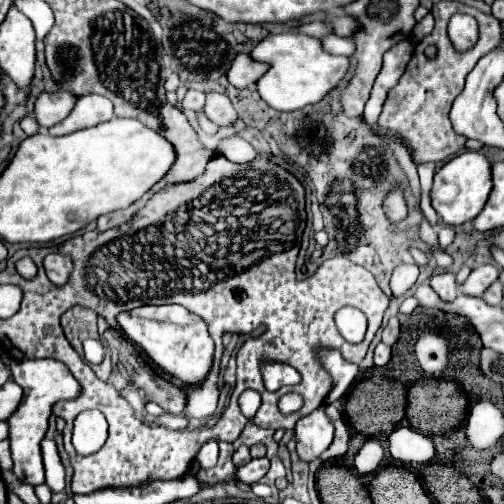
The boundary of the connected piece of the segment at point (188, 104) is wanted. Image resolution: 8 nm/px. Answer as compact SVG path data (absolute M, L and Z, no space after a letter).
M189 90L181 102L181 108L189 108L189 110L201 110L203 106L205 106L205 94L197 90Z

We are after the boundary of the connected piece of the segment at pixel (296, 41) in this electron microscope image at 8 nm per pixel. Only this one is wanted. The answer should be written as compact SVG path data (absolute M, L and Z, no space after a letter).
M295 32L267 36L265 40L261 40L261 44L257 44L257 48L253 48L251 58L269 64L265 76L257 80L257 92L271 108L279 112L291 112L307 104L319 102L333 86L337 86L337 82L345 76L349 68L349 58L331 56L323 52L317 38Z

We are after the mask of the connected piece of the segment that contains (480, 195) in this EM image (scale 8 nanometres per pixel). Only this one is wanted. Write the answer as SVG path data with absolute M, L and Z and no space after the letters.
M463 152L445 162L433 178L431 204L447 226L461 226L471 222L485 206L491 192L491 162L479 152Z

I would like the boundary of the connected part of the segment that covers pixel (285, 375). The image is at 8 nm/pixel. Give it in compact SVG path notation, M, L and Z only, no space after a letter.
M267 360L261 364L261 376L263 376L267 390L277 390L285 384L297 384L299 382L299 374L291 366L277 364L273 360Z

